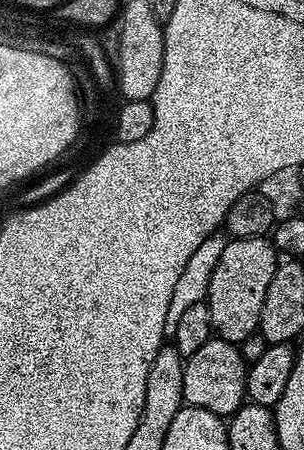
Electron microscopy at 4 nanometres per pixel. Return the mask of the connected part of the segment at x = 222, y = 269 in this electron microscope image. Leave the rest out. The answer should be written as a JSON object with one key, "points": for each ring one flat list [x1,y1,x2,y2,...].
{"points":[[232,238,222,250,217,265,210,278,206,303,212,319,212,331,219,339,229,340,240,345,242,341,257,335,262,314,262,302,266,302,266,289,278,263,278,253,272,246,271,239]]}

